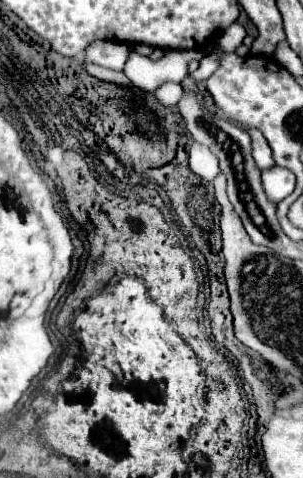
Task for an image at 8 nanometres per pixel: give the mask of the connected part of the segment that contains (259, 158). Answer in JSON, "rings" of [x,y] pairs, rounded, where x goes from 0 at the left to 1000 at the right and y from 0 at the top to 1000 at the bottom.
{"rings":[[[805,268],[832,293],[832,318],[838,318],[838,335],[851,343],[851,351],[891,351],[904,347],[898,335],[898,318],[891,305],[878,297],[878,289],[865,285],[865,276],[851,276],[851,268]]]}

